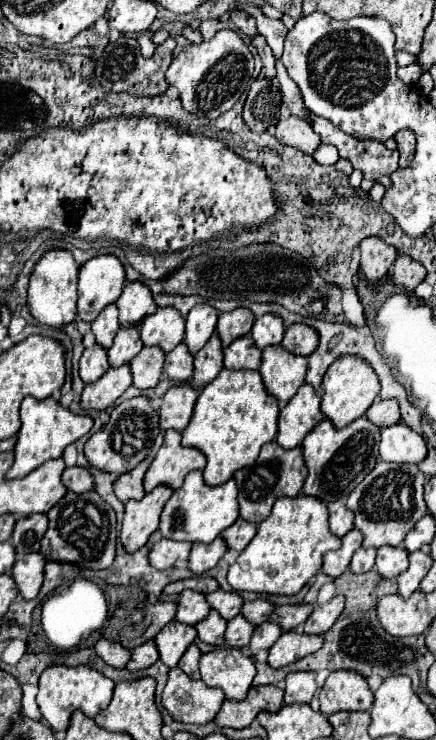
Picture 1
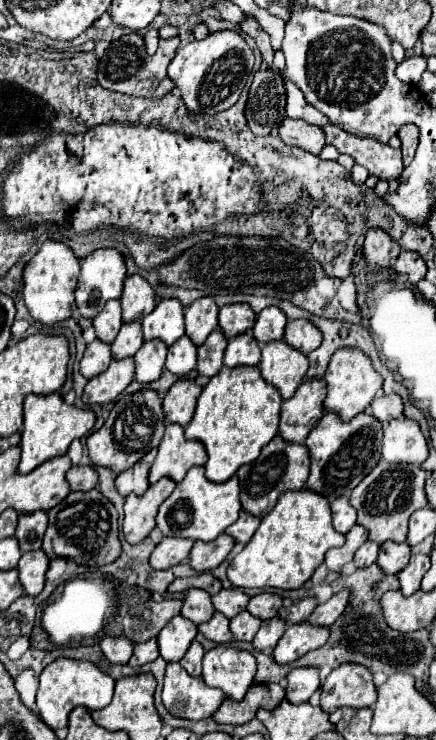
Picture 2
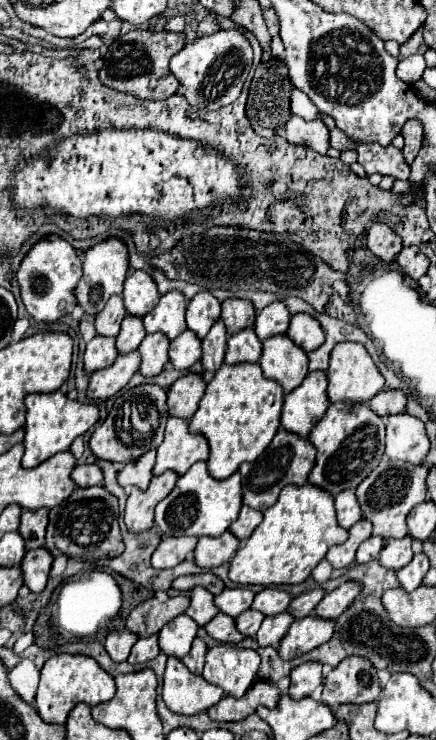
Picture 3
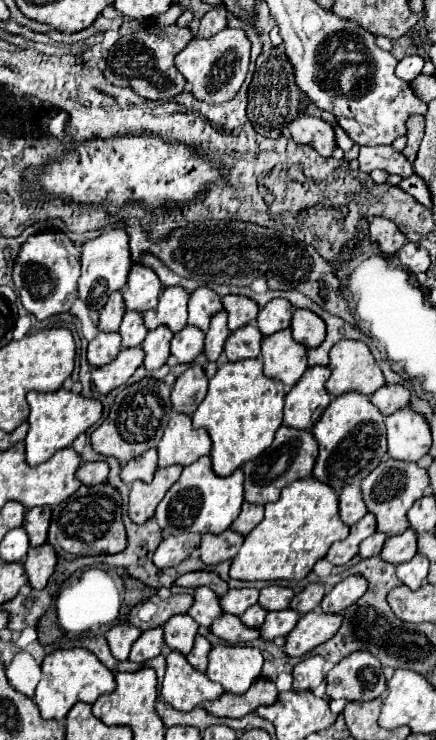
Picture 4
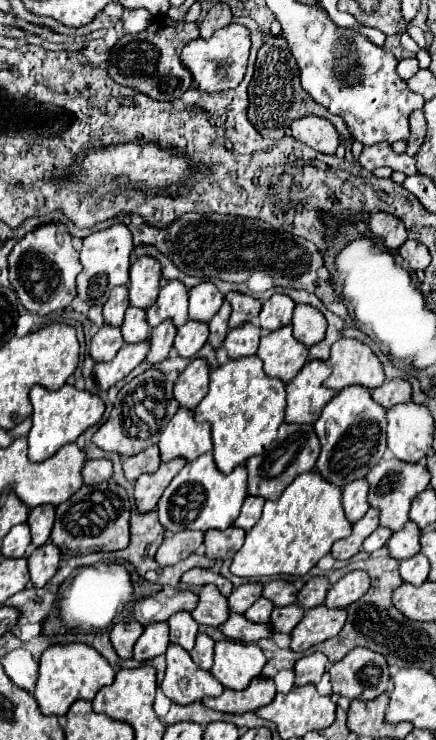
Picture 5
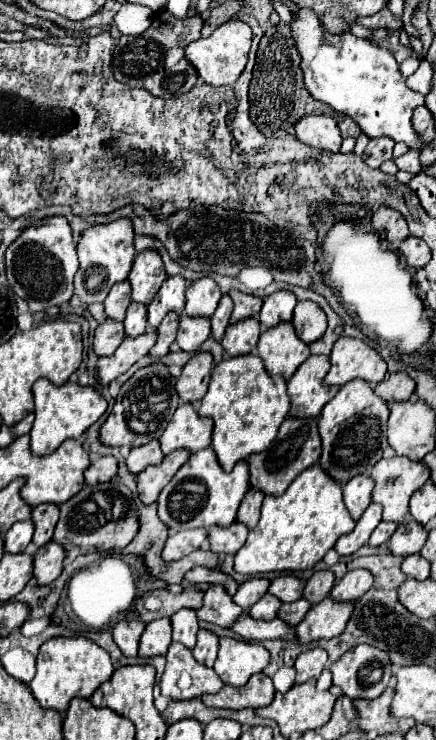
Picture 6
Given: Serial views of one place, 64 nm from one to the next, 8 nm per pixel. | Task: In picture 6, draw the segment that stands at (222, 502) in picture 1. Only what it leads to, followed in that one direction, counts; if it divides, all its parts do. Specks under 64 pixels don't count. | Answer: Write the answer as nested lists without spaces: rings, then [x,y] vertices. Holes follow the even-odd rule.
[[[204,448],[202,452],[194,452],[184,466],[172,476],[168,486],[158,496],[158,516],[172,530],[192,530],[192,528],[210,528],[212,524],[230,526],[236,522],[238,506],[244,494],[250,488],[248,482],[248,462],[240,460],[232,472],[224,472],[212,448]]]

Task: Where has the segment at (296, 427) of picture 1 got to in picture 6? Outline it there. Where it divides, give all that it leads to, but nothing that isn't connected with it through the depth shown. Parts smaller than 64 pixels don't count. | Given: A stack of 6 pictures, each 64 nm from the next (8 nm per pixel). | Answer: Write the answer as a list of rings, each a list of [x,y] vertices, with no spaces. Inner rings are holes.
[[[310,356],[288,380],[288,394],[292,400],[290,414],[296,418],[316,418],[324,404],[338,394],[338,386],[324,384],[324,376],[330,368],[328,356]]]

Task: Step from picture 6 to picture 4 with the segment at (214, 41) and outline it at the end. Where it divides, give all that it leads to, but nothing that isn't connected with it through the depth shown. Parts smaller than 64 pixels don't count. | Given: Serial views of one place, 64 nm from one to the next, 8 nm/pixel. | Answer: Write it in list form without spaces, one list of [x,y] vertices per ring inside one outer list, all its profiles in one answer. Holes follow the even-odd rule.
[[[224,28],[212,38],[196,36],[178,56],[176,68],[184,74],[184,78],[192,84],[192,94],[198,100],[218,104],[230,100],[238,88],[242,86],[250,62],[250,40],[240,28]]]

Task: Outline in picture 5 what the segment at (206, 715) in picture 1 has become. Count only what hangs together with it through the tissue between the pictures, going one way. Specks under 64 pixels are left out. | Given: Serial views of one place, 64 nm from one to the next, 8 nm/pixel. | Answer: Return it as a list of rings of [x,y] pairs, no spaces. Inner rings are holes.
[[[170,644],[166,650],[166,676],[160,684],[162,692],[176,704],[192,704],[196,700],[202,700],[204,696],[220,696],[224,692],[224,686],[212,678],[212,674],[208,670],[198,668],[190,654],[180,646],[180,644]]]

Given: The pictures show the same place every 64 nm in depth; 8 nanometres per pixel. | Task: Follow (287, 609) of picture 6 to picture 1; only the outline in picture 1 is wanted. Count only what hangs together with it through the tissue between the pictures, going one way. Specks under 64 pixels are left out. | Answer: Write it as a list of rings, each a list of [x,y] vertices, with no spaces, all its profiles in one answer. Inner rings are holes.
[[[264,622],[256,626],[250,640],[250,652],[258,654],[258,650],[262,648],[272,648],[272,644],[280,638],[280,634],[282,634],[282,628],[276,622]]]

